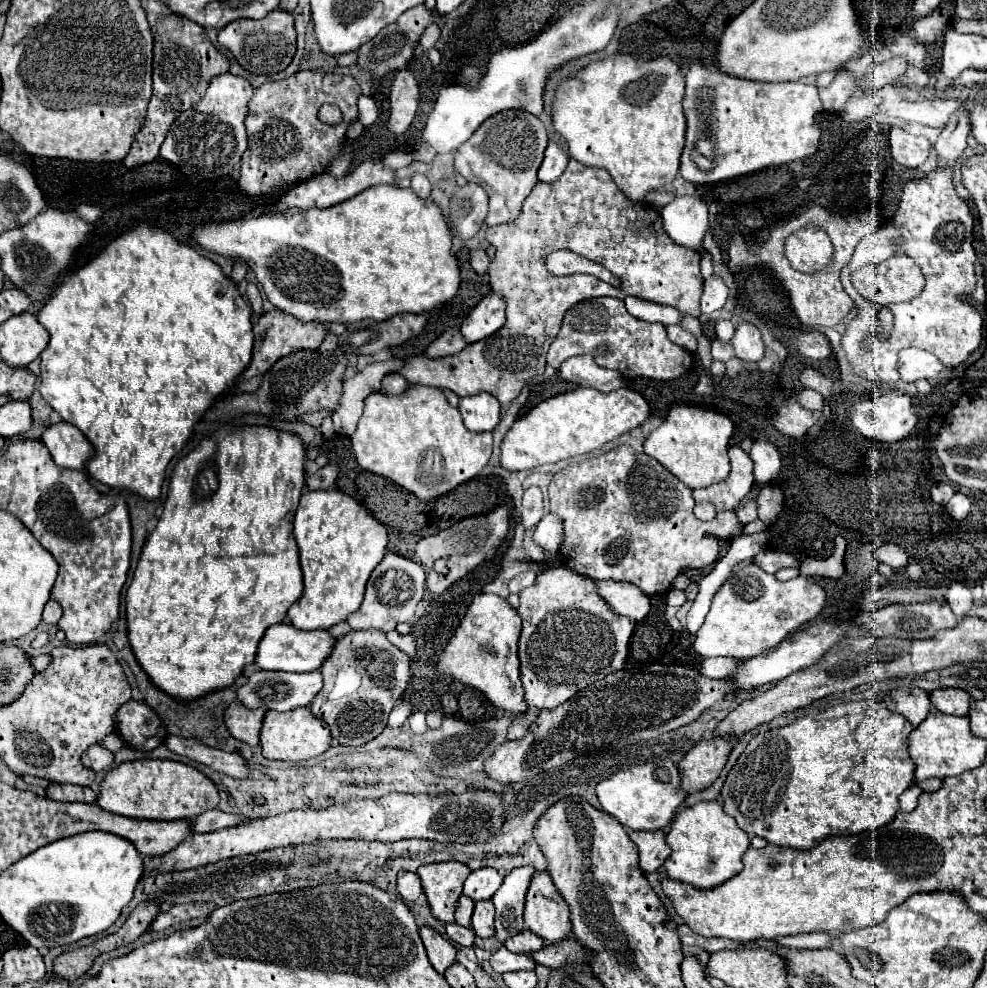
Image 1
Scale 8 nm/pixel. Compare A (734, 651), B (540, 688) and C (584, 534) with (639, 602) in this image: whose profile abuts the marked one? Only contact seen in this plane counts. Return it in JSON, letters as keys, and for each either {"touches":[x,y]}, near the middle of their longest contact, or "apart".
{"A":"apart","B":{"touches":[610,607]},"C":{"touches":[628,582]}}

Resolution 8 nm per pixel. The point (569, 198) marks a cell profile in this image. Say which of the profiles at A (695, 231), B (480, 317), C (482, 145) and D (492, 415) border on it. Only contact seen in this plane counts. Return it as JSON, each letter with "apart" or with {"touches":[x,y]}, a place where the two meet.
{"A":{"touches":[670,237]},"B":{"touches":[505,315]},"C":{"touches":[520,211]},"D":{"touches":[483,391]}}

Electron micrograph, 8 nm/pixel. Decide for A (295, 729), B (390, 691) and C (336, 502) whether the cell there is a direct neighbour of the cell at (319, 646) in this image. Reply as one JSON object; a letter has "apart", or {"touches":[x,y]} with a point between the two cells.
{"A":"apart","B":{"touches":[330,655]},"C":{"touches":[306,629]}}

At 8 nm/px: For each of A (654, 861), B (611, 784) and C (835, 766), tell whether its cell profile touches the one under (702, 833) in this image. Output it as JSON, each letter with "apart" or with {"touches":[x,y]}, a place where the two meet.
{"A":{"touches":[669,847]},"B":{"touches":[672,819]},"C":{"touches":[735,821]}}

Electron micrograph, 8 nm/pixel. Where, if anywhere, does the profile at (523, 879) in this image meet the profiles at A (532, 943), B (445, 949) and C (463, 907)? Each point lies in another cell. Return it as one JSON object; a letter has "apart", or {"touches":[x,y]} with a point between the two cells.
{"A":{"touches":[513,935]},"B":"apart","C":"apart"}

